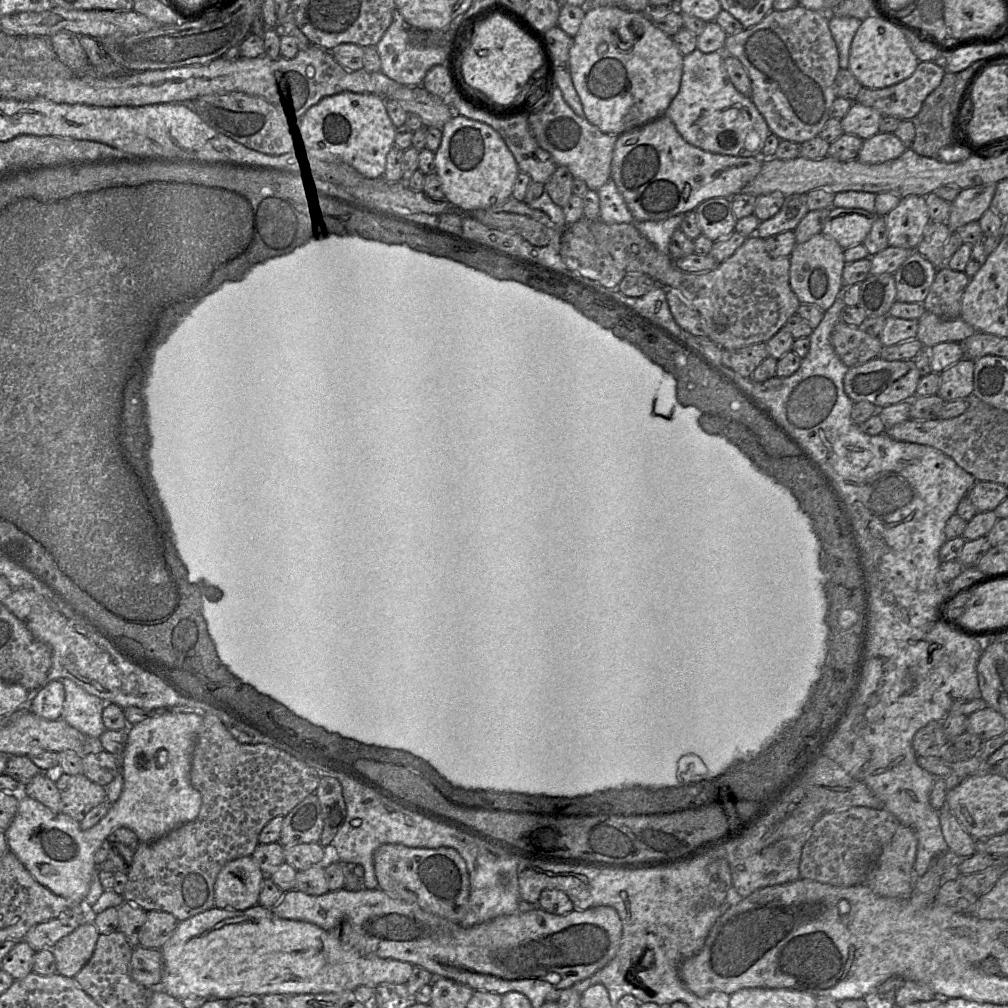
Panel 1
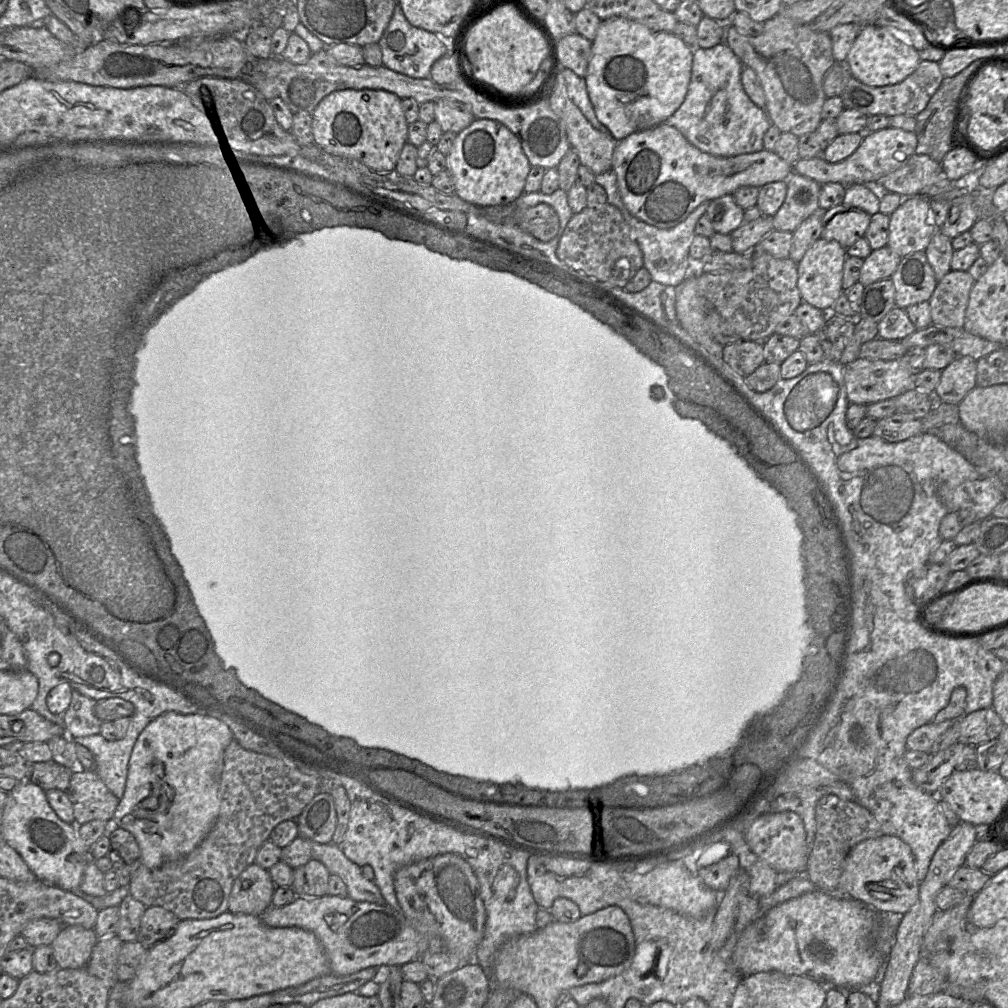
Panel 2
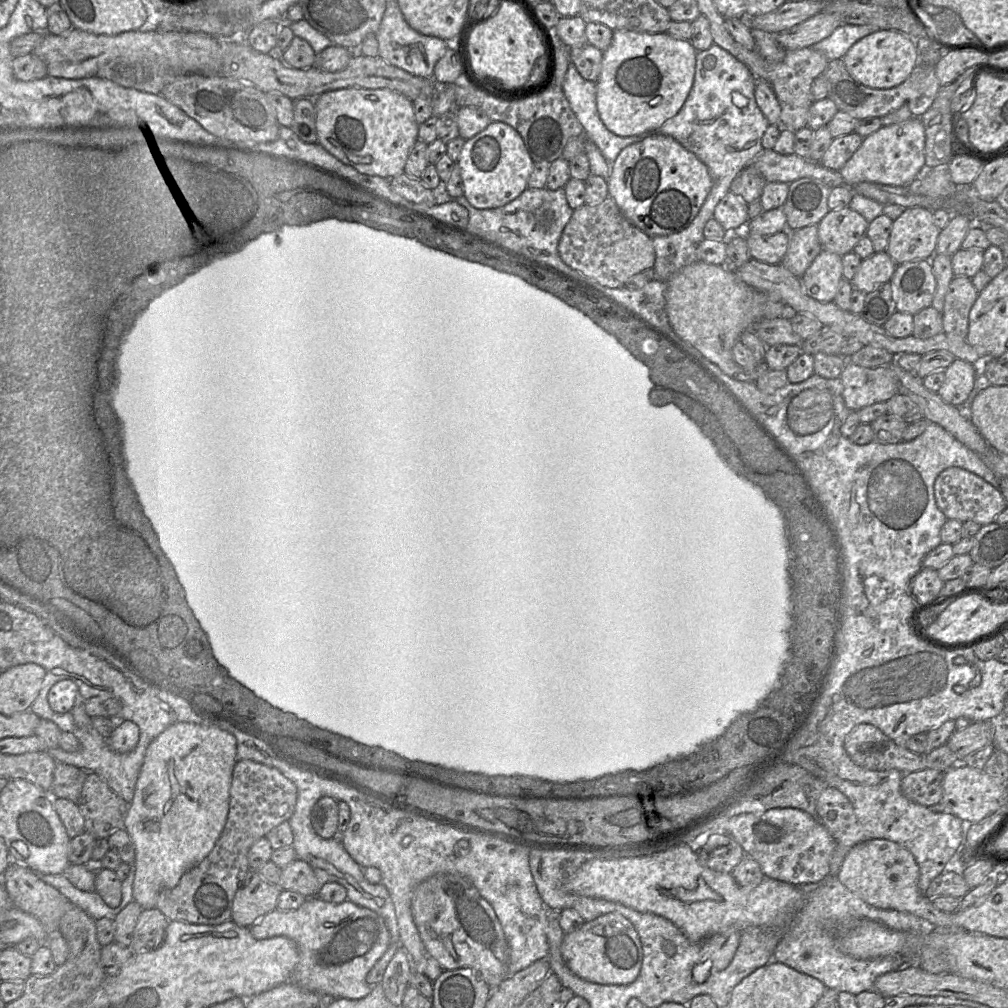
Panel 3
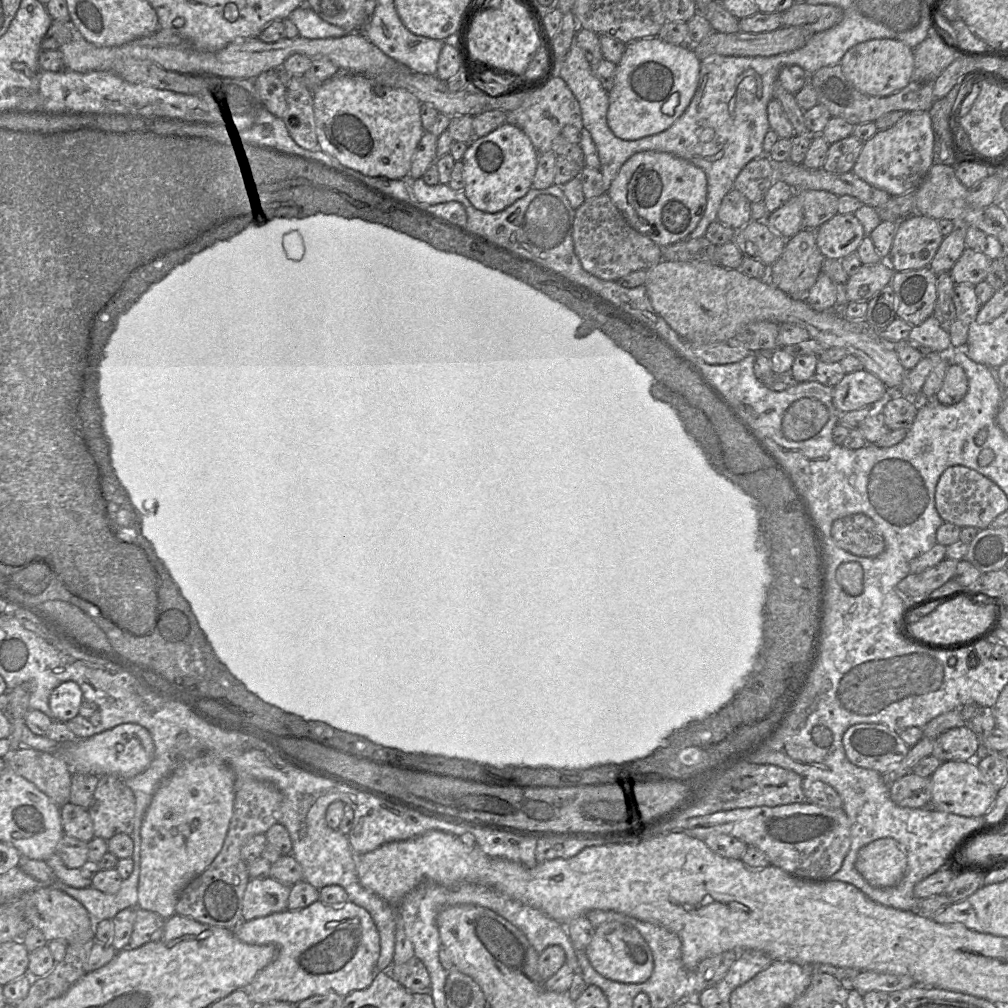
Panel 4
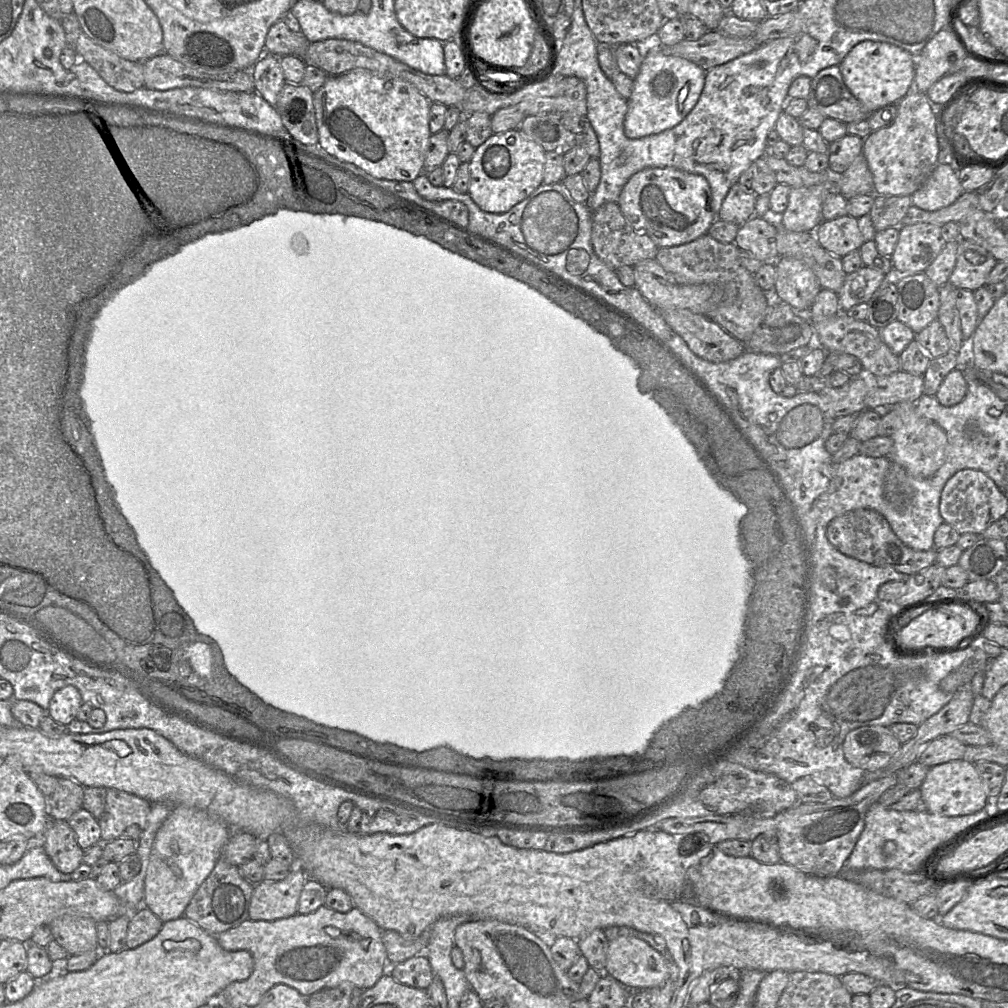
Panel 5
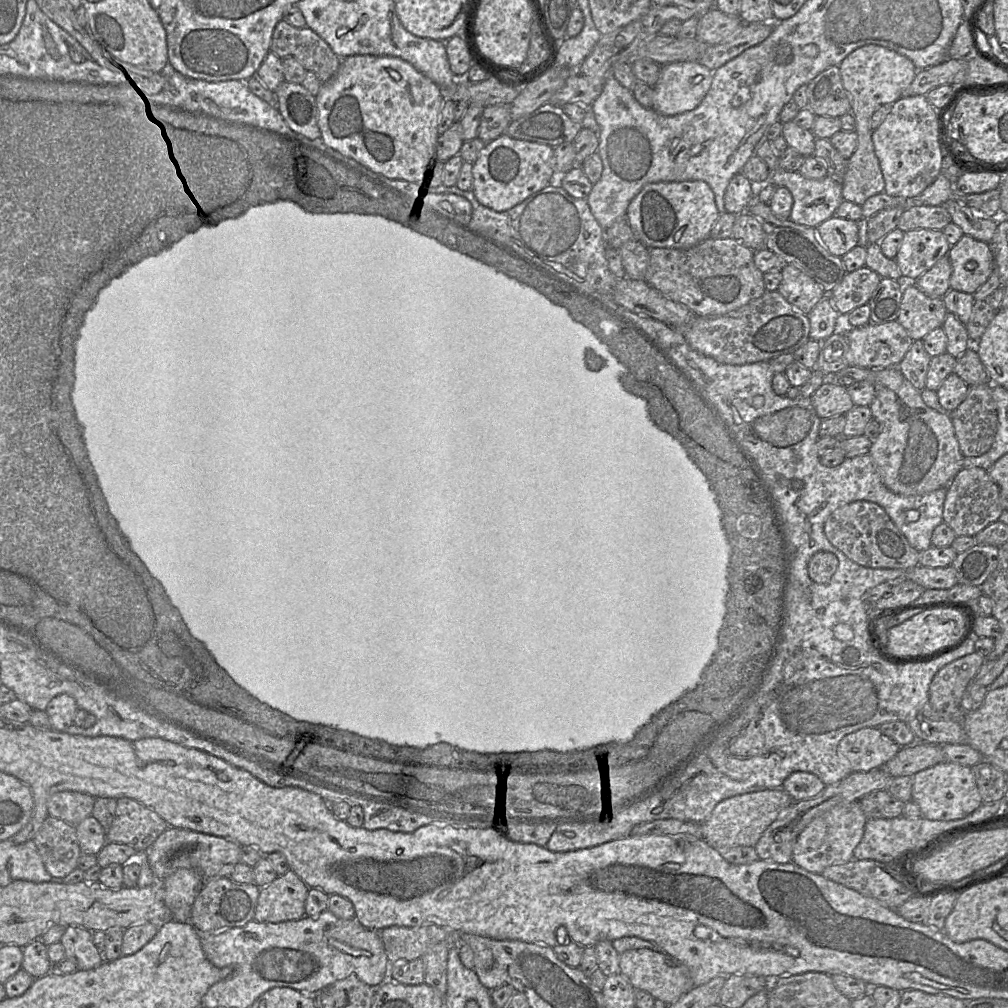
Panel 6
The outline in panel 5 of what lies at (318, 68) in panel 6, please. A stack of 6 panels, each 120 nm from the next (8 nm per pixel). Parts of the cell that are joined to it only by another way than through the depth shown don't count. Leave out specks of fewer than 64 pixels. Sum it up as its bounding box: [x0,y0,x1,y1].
[265,20,310,59]

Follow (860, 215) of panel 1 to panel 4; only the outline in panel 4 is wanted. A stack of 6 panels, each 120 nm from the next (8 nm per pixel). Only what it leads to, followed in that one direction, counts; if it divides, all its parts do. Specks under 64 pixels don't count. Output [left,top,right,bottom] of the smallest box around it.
[815,214,865,260]

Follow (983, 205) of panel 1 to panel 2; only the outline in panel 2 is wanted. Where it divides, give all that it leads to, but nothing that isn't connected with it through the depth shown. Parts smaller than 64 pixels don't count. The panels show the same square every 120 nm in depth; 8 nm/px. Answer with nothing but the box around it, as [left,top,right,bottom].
[940,194,978,239]

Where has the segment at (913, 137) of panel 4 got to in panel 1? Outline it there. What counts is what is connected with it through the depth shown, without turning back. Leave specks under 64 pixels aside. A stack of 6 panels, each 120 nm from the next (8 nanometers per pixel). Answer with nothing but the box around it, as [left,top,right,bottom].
[857,132,906,164]

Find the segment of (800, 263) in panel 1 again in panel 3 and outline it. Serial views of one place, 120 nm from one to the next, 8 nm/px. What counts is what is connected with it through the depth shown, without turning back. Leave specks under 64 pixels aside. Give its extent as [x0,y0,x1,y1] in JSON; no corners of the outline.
[801,250,843,302]

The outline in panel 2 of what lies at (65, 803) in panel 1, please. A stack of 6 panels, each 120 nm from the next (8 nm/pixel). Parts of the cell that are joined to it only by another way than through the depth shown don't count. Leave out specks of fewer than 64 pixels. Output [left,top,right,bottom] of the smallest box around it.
[66,771,119,825]

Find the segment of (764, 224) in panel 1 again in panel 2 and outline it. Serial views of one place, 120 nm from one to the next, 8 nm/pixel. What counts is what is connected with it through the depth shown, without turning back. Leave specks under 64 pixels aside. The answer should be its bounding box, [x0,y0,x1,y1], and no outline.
[771,173,821,232]

